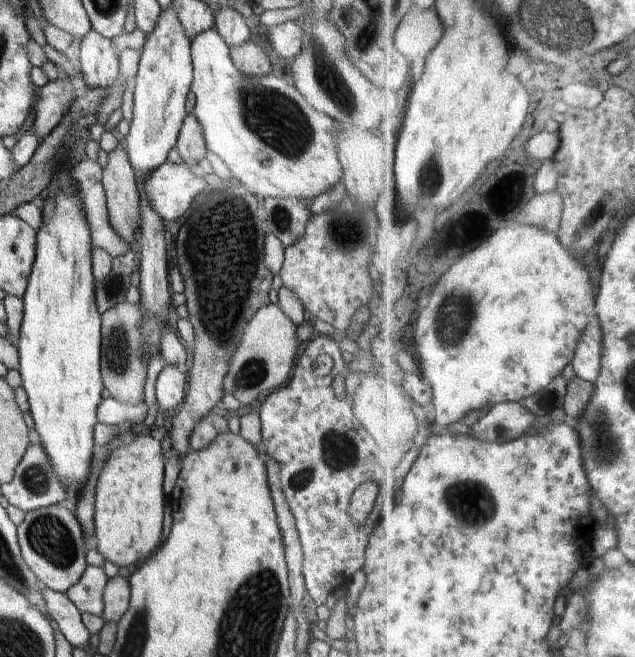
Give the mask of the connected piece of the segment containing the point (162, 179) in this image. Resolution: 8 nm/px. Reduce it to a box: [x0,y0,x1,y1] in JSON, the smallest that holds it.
[144,161,206,222]

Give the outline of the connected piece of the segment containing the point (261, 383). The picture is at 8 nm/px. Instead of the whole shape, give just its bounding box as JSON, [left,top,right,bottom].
[222,302,301,406]

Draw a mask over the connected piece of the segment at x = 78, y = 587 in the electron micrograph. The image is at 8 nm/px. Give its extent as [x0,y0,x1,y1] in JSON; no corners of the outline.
[66,565,108,617]

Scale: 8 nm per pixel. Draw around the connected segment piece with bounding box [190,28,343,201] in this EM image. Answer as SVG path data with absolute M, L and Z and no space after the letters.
M214 29L197 34L196 38L193 38L190 43L191 46L191 62L193 66L193 81L191 84L191 91L196 96L196 103L194 110L191 112L194 114L194 118L199 120L200 126L203 126L204 138L207 146L207 150L217 154L224 164L230 169L234 178L244 184L246 188L250 188L254 194L260 194L262 199L265 197L282 197L282 198L298 198L298 200L313 199L332 190L332 184L336 184L340 178L343 177L343 168L338 160L338 152L336 152L336 132L340 130L342 123L334 121L333 118L326 116L320 111L314 110L306 98L296 90L295 83L286 80L281 76L274 76L274 73L268 74L268 76L262 76L262 78L250 78L250 76L244 76L242 72L236 68L232 57L230 56L229 48L226 46L223 38L220 38L218 31Z

